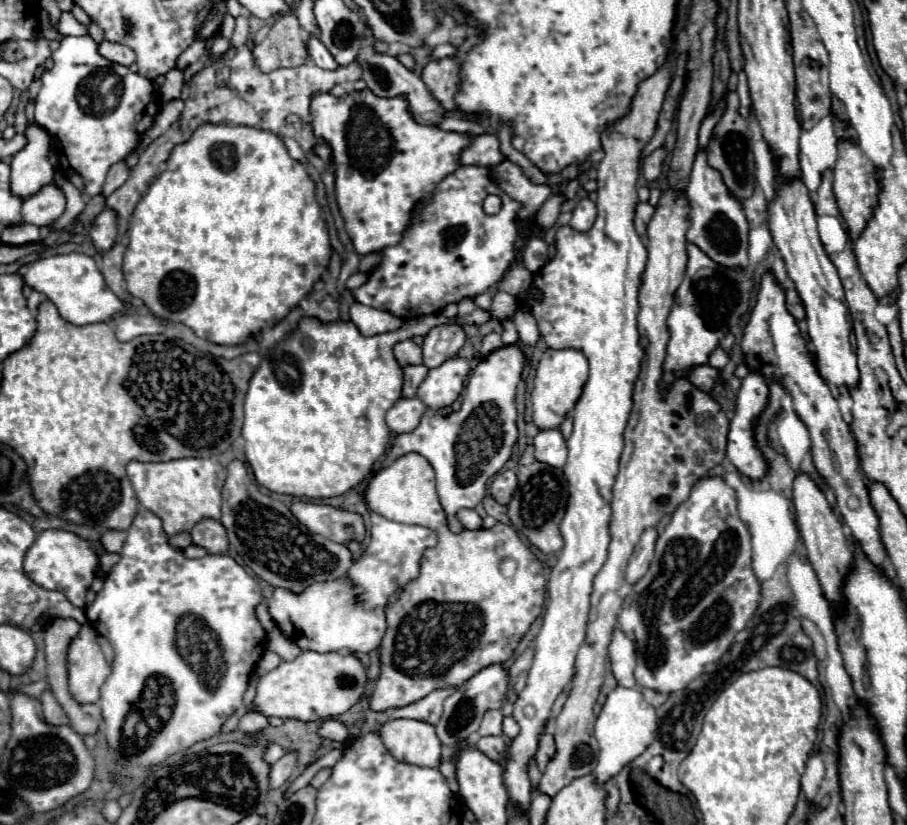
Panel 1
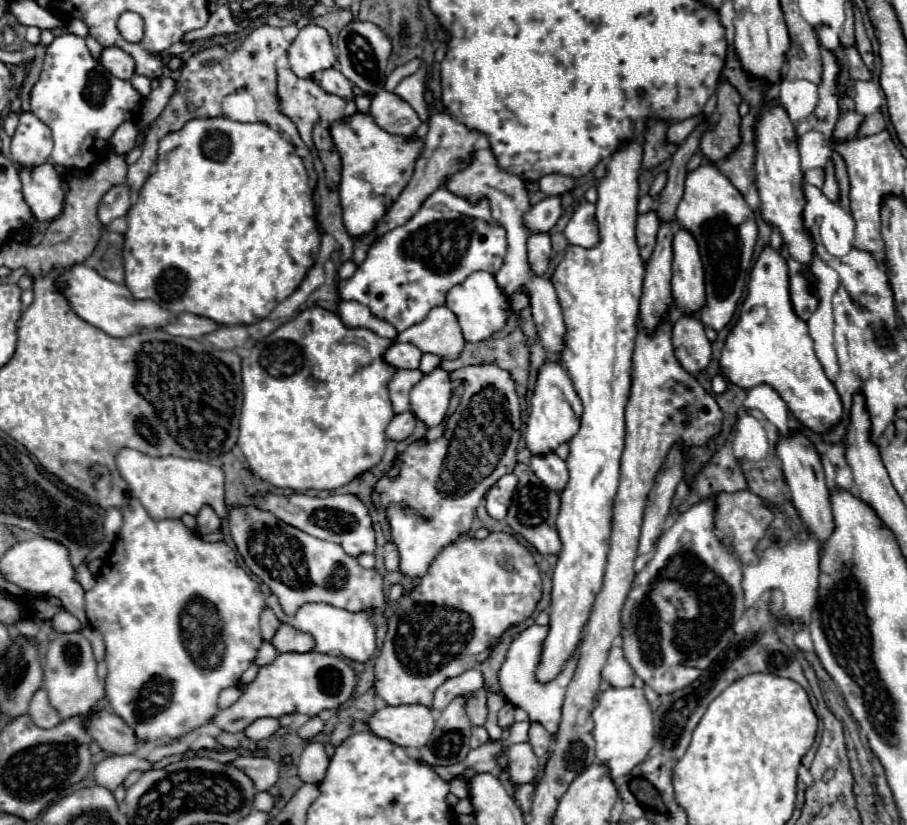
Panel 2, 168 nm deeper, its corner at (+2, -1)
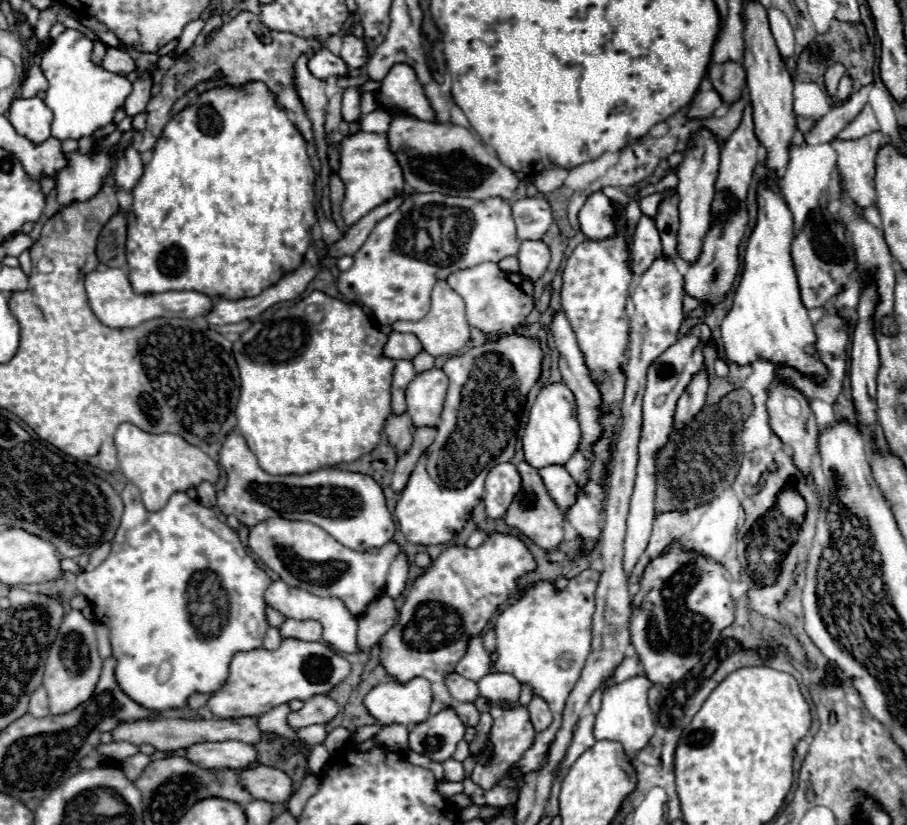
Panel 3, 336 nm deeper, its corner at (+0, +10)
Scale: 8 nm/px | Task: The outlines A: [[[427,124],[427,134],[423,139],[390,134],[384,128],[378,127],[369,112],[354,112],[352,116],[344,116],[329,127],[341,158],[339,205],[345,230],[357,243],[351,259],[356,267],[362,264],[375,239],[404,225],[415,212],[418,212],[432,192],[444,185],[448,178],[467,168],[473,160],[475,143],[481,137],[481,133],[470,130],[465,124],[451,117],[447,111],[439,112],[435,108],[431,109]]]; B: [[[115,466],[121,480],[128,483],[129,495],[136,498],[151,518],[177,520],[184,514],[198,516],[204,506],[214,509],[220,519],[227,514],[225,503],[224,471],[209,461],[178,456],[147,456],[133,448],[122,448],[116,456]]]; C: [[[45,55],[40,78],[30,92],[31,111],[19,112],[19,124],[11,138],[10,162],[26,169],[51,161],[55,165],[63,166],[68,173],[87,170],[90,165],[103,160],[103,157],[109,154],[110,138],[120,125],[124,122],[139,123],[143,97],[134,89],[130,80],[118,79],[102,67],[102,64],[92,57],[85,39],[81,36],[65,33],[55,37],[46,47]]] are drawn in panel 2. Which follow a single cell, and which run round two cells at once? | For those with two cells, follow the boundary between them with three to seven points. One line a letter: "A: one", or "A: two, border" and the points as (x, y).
A: two, border (423, 139), (420, 155), (415, 161), (410, 179), (372, 231), (362, 236), (357, 242)
B: one
C: two, border (31, 110), (49, 129), (52, 136), (50, 160)

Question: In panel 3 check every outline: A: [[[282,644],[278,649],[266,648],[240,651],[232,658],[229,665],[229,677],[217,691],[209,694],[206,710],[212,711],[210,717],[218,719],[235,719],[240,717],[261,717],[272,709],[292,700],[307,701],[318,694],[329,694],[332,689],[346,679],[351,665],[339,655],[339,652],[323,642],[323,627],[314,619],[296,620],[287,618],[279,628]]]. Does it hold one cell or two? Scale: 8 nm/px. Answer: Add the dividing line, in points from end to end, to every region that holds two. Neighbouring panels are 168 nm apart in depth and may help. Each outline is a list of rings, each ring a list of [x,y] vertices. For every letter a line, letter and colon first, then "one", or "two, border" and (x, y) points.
A: two, border (283, 638), (292, 637), (301, 640), (321, 641)

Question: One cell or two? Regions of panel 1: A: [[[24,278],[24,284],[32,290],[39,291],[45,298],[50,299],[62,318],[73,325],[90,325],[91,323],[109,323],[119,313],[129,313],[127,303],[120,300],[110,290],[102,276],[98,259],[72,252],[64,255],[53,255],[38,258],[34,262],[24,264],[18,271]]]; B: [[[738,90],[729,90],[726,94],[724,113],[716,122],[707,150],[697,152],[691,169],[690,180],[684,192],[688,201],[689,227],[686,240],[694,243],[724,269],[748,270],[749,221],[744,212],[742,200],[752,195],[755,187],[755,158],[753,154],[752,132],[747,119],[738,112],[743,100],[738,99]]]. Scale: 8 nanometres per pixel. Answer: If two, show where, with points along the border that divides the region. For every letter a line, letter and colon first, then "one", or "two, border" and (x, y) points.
A: one
B: two, border (705, 151), (706, 161), (720, 173), (725, 186), (741, 201)

